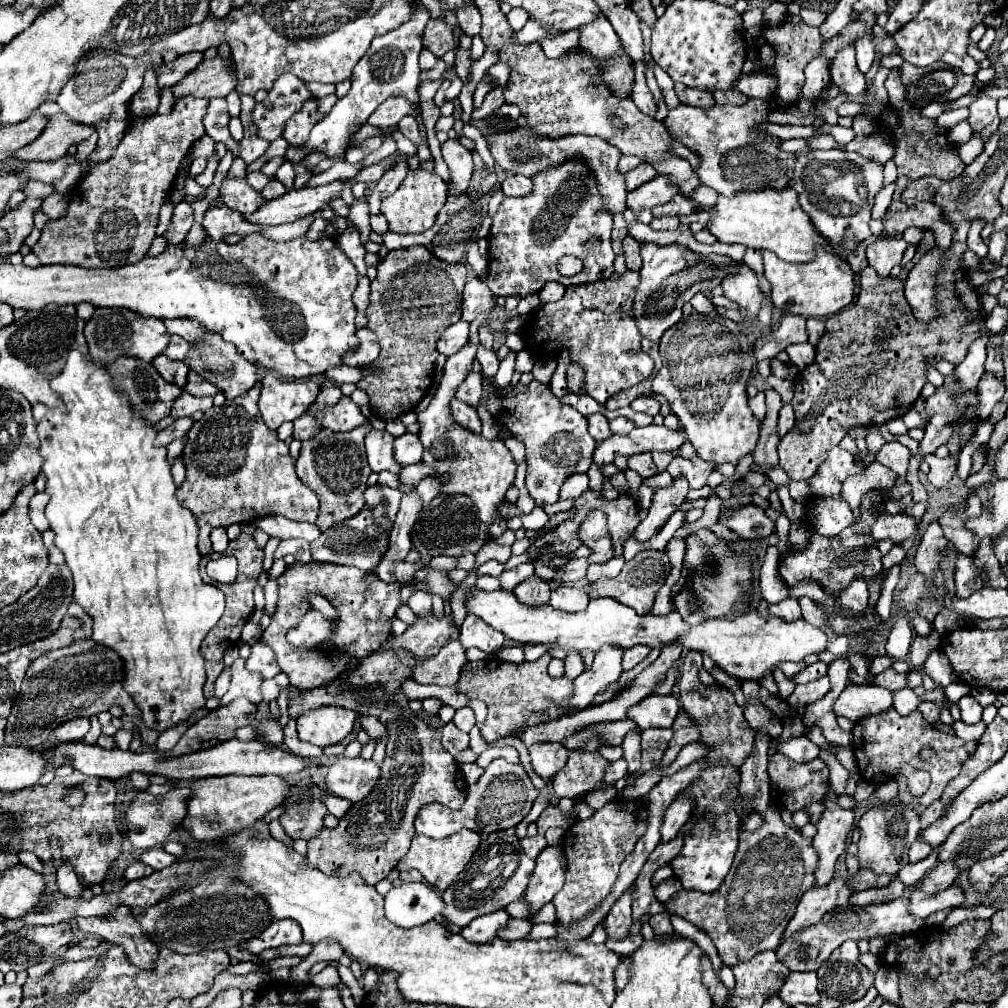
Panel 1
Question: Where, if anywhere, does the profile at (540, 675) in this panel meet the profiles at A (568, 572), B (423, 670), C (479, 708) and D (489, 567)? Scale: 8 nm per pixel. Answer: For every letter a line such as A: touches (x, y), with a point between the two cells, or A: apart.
A: apart
B: touches (459, 672)
C: touches (485, 705)
D: apart

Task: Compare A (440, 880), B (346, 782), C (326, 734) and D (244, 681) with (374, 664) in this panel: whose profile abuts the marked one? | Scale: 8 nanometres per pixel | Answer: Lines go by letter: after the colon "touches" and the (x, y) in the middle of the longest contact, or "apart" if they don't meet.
A: touches (407, 851)
B: touches (372, 789)
C: touches (329, 705)
D: apart

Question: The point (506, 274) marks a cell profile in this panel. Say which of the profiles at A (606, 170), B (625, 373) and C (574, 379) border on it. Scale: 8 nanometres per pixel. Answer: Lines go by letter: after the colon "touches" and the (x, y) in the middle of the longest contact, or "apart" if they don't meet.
A: touches (590, 172)
B: touches (590, 281)
C: apart

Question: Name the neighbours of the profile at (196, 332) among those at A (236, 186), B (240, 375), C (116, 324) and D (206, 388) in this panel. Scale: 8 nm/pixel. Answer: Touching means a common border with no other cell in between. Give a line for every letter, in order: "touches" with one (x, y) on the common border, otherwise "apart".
A: apart
B: touches (201, 338)
C: touches (166, 328)
D: apart

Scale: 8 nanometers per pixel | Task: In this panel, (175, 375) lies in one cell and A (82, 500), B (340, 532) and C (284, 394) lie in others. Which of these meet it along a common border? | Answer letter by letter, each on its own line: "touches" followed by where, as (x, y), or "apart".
A: apart
B: apart
C: apart

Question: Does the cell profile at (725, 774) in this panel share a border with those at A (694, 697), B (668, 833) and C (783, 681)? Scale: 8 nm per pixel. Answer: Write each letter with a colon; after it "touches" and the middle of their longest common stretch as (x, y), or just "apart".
A: touches (724, 765)
B: touches (693, 804)
C: apart

